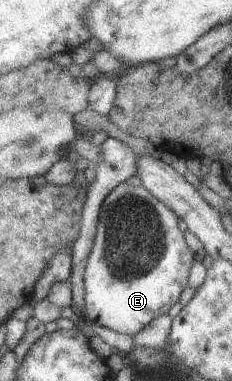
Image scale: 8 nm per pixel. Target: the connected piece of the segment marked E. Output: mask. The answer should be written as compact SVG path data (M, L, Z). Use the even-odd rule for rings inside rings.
M122 182L103 203L95 244L85 273L86 319L98 322L114 339L116 333L139 334L151 321L167 314L190 285L190 269L197 260L196 254L186 239L185 231L178 225L178 214L146 186L134 186Z

